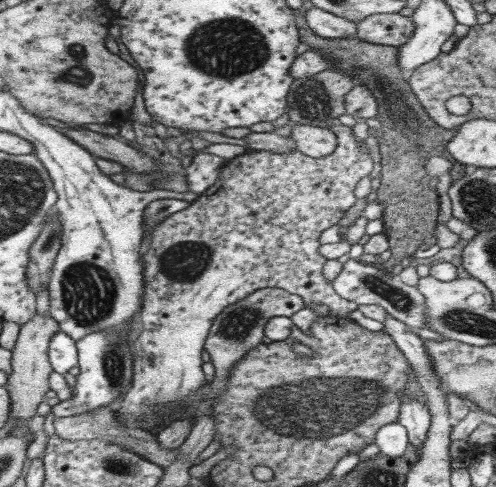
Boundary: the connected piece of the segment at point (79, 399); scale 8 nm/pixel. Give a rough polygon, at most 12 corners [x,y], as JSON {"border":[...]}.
{"border":[[136,318],[76,341],[80,372],[55,417],[115,407],[131,388]]}

